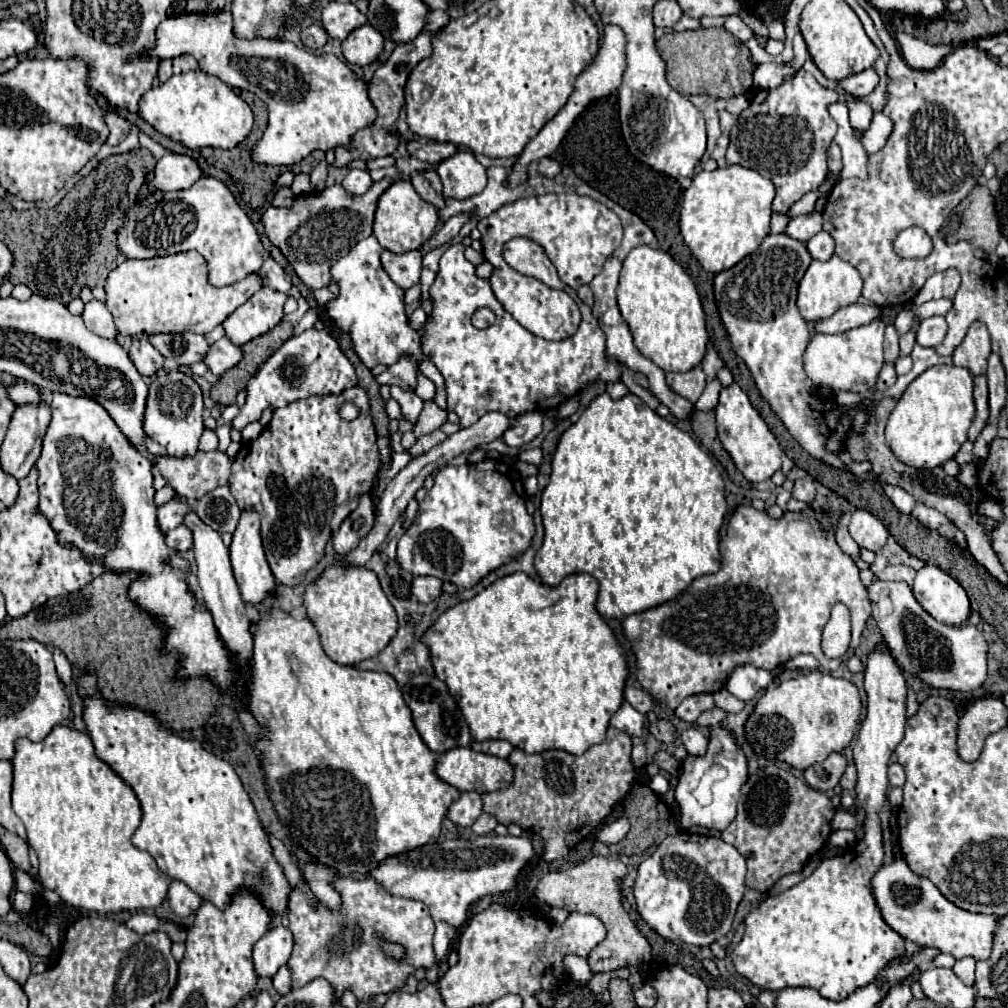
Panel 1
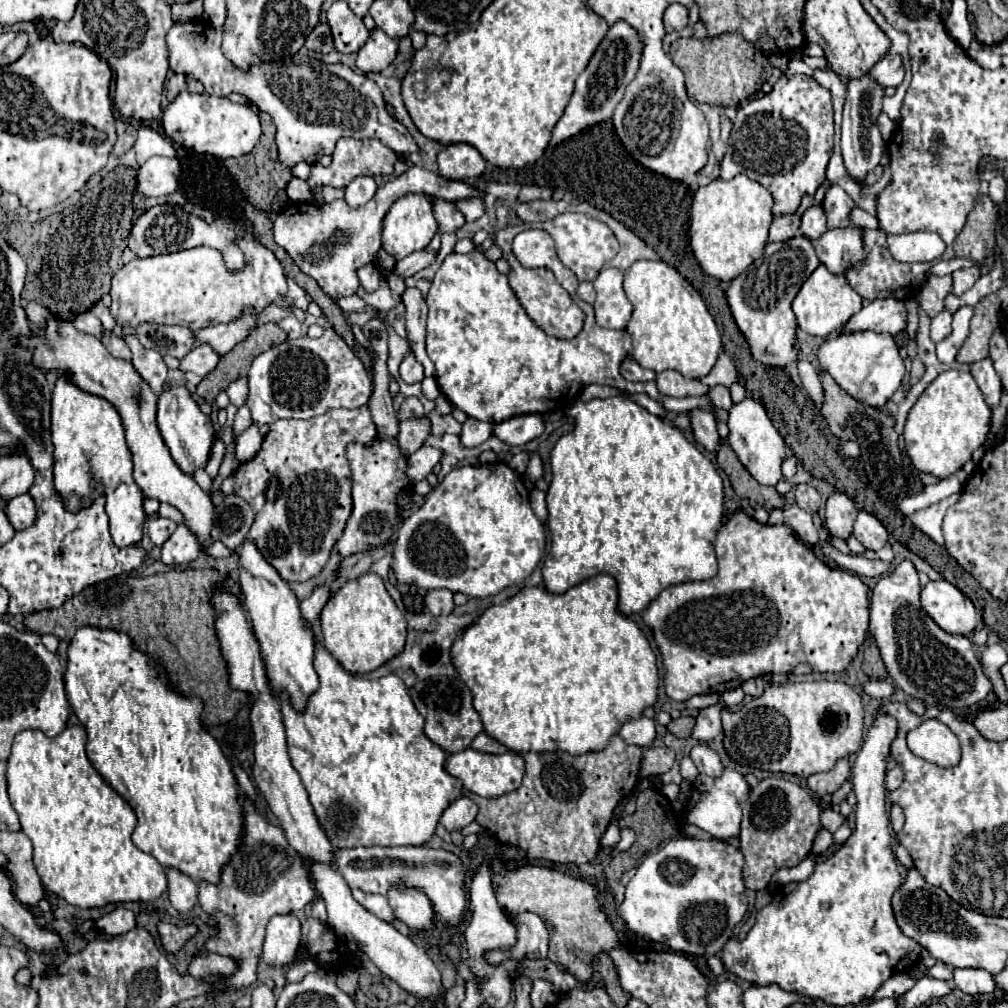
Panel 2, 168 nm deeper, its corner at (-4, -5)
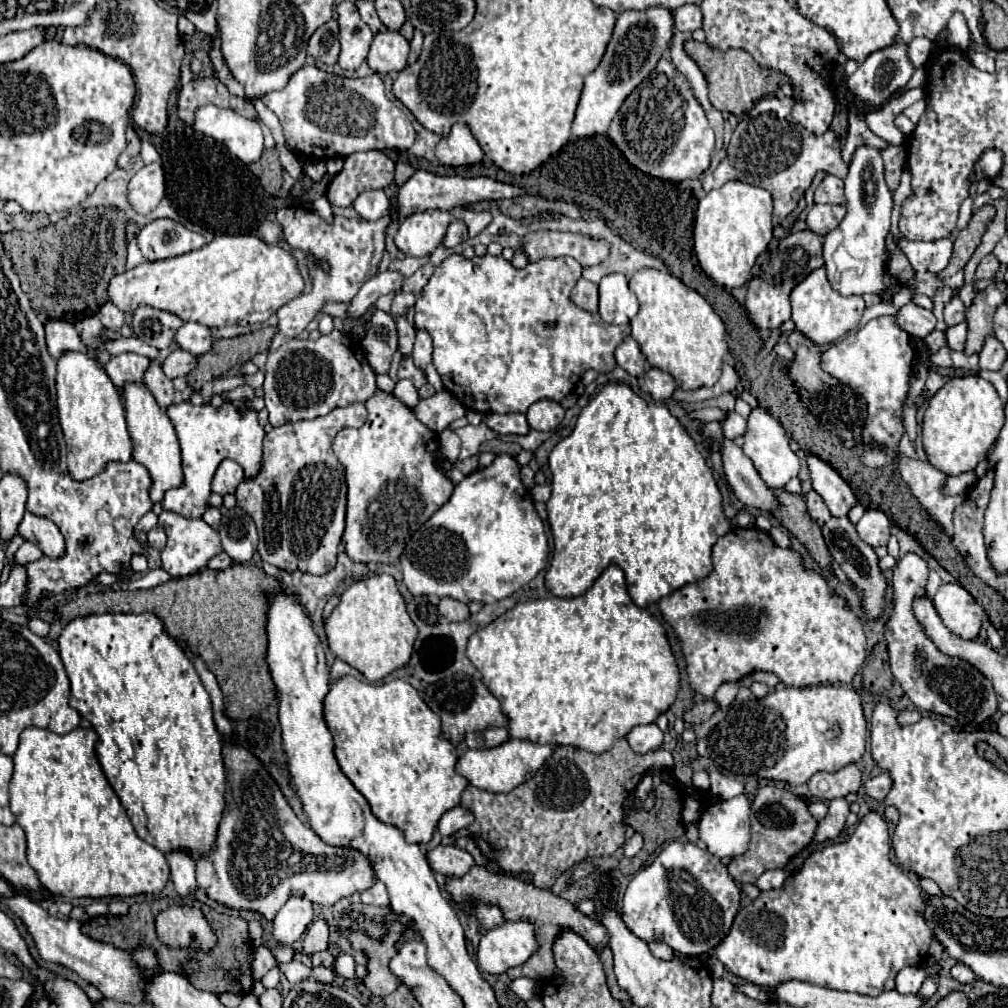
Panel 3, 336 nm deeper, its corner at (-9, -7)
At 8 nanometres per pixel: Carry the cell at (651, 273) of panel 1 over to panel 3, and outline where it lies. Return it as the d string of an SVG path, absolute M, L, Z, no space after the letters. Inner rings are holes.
M657 269L637 271L629 279L629 289L641 305L639 313L631 319L631 337L639 343L649 365L675 375L681 389L715 385L727 353L727 333L711 305L675 275Z

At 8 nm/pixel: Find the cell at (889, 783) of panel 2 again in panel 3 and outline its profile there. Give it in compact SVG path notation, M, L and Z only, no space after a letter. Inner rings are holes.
M881 773L881 775L873 777L873 779L869 779L865 783L865 787L867 787L867 795L869 797L873 797L873 799L885 799L889 789L891 789L891 777L887 773Z

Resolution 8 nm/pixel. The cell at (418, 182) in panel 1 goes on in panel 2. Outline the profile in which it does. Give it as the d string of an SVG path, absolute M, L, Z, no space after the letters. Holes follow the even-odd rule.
M430 199L430 201L434 205L434 215L436 215L440 233L452 233L466 223L464 215L456 209L454 203L436 203L436 199Z

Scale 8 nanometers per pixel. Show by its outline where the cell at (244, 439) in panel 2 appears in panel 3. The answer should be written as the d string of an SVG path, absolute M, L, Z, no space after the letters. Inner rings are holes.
M183 401L179 405L169 405L167 415L175 427L175 433L177 433L177 439L181 445L185 483L183 483L183 487L165 493L165 499L161 505L163 505L163 509L173 511L177 515L199 519L203 515L203 511L207 509L213 473L223 459L229 457L229 459L237 461L243 467L247 479L259 471L265 431L257 423L255 411L241 415L229 401L225 401L219 409L215 409L211 405L193 405L189 401Z

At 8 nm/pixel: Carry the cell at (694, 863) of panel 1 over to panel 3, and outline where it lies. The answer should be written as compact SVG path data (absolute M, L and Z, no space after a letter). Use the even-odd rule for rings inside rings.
M675 841L669 843L649 867L633 875L623 895L619 915L627 925L627 929L647 943L661 941L681 955L701 955L713 951L727 937L733 919L739 911L739 903L741 903L741 889L737 887L733 877L729 877L727 865L723 865L719 857L713 857L707 849L701 849L695 843Z

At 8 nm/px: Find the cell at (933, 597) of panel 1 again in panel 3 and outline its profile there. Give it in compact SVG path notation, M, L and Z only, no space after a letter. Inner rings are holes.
M945 583L937 589L933 605L943 625L961 639L975 639L983 621L983 607L959 585Z

